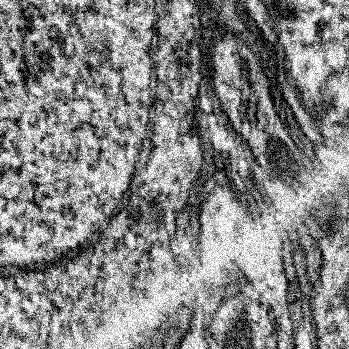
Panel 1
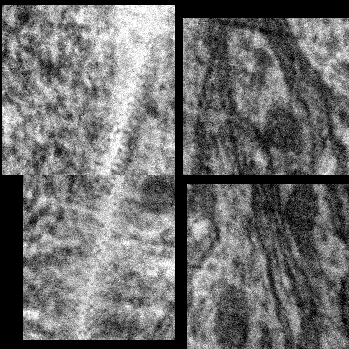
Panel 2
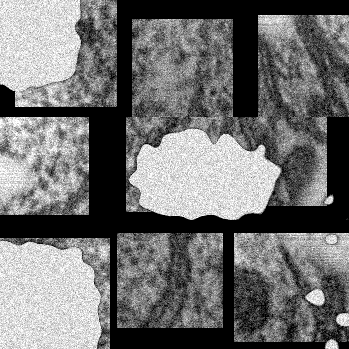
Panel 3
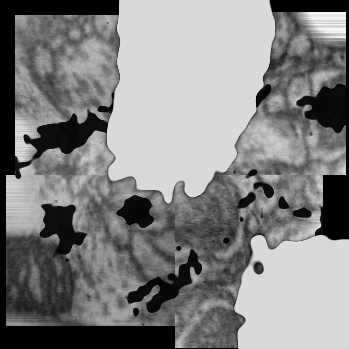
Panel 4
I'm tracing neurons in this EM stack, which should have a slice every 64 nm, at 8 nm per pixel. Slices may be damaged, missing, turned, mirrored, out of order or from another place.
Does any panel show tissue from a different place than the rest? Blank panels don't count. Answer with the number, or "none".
4

